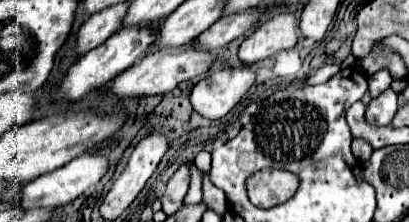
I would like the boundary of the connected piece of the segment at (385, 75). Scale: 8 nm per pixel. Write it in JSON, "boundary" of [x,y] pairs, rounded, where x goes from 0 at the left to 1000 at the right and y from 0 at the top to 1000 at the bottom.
{"boundary":[[[927,315],[912,342],[902,342],[897,360],[902,360],[902,423],[917,441],[917,432],[927,432],[932,414],[941,414],[956,387],[961,351],[956,351],[951,315]]]}

